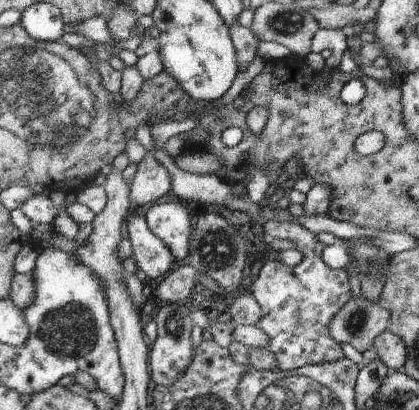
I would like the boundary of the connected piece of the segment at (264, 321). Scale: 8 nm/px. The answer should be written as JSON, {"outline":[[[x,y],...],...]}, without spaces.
{"outline":[[[268,220],[262,226],[265,236],[273,239],[288,239],[296,242],[296,249],[302,252],[304,258],[300,264],[290,268],[282,262],[266,261],[254,278],[251,294],[262,310],[262,319],[256,324],[270,338],[267,350],[277,359],[277,370],[289,372],[307,365],[325,364],[340,361],[344,352],[340,344],[335,342],[328,331],[332,318],[350,301],[351,287],[347,272],[344,269],[334,269],[324,262],[325,245],[317,240],[317,236],[298,222],[276,222]]]}

